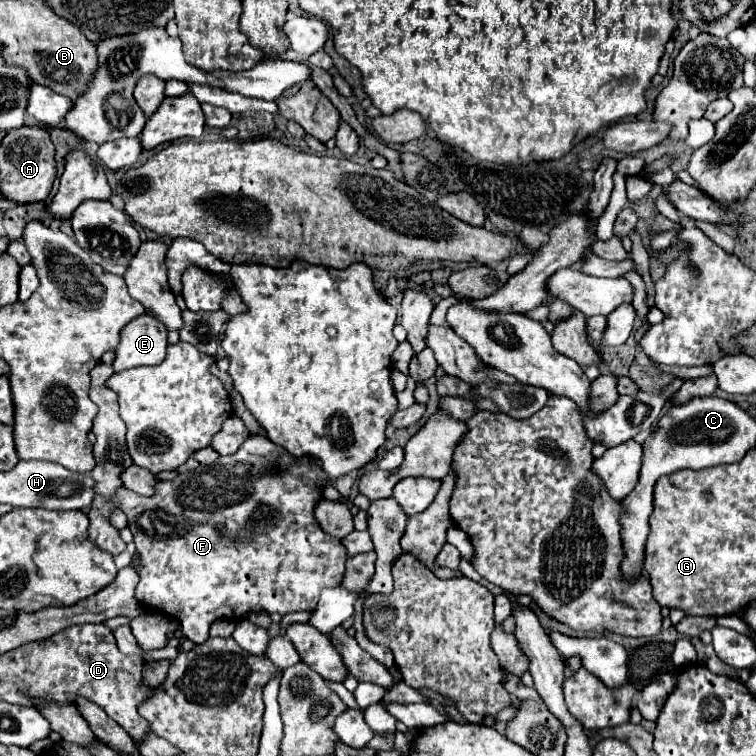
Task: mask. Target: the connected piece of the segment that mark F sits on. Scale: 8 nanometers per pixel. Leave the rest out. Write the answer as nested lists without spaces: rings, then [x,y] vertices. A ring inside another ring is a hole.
[[[258,434],[258,436],[250,436],[238,448],[238,452],[228,454],[228,456],[220,456],[218,462],[214,462],[212,466],[196,468],[194,472],[186,472],[186,474],[178,474],[178,478],[174,478],[174,480],[160,480],[156,484],[156,494],[152,498],[144,498],[144,496],[138,496],[136,492],[122,488],[114,500],[118,500],[120,510],[128,516],[128,522],[130,522],[128,528],[134,534],[134,544],[136,544],[136,550],[140,552],[142,564],[144,564],[138,570],[140,582],[136,586],[136,598],[140,600],[140,604],[144,608],[154,608],[154,610],[160,610],[160,612],[176,618],[182,624],[184,636],[188,640],[192,640],[194,644],[204,644],[208,640],[210,624],[216,620],[222,620],[222,618],[224,620],[242,620],[250,612],[268,612],[268,614],[274,614],[274,612],[278,612],[278,614],[314,612],[322,588],[336,586],[342,582],[344,562],[346,562],[346,550],[344,550],[342,542],[328,536],[320,528],[320,524],[314,520],[314,508],[318,506],[318,500],[324,498],[322,488],[326,482],[328,482],[328,478],[314,458],[310,458],[310,456],[296,458],[288,450],[284,450],[282,446],[274,444],[268,436]]]

